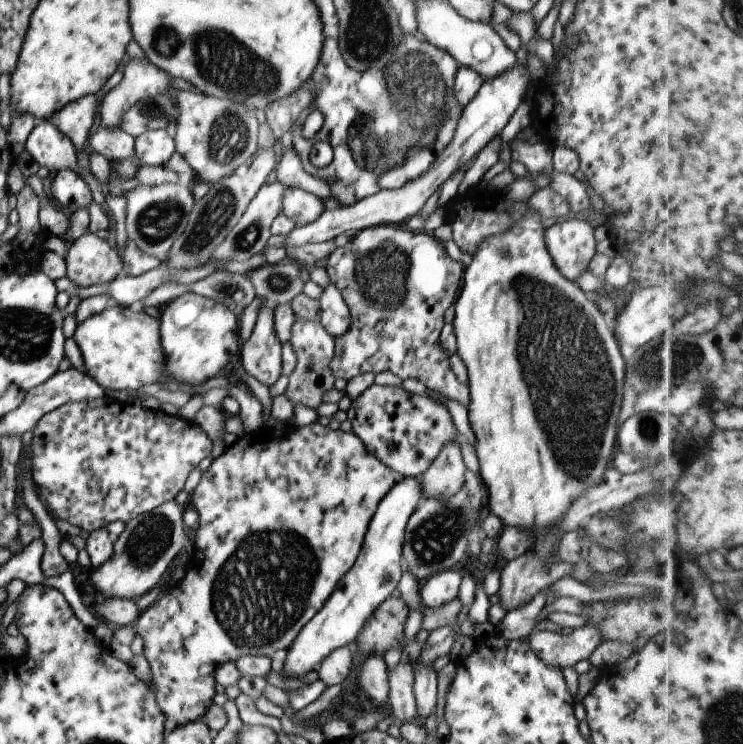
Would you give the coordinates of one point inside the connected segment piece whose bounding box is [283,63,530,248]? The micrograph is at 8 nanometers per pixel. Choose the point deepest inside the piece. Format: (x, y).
(484, 117)

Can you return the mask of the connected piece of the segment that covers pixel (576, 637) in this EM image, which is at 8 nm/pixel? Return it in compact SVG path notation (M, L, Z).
M584 625L574 629L569 635L538 631L538 634L530 636L527 643L542 662L561 670L574 667L580 660L589 659L603 638L600 629L592 625Z

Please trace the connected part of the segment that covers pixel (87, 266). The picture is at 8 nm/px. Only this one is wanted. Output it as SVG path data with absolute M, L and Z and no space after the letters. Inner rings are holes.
M96 233L79 236L65 254L67 277L80 288L112 282L123 270L117 251Z

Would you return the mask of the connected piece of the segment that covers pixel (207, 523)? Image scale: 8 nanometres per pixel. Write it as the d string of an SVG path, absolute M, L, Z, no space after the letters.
M318 421L297 428L286 424L279 430L269 428L264 424L260 430L237 437L232 444L226 446L224 452L215 458L209 468L201 474L199 484L190 493L188 506L198 513L199 524L194 540L189 546L192 552L183 579L168 592L162 593L154 604L141 611L134 624L136 634L142 636L143 655L152 672L149 687L165 716L167 727L176 727L194 722L196 719L204 719L212 704L212 698L217 694L214 691L214 685L217 682L216 668L227 662L236 662L248 655L264 655L271 658L277 650L288 650L304 624L324 606L335 586L356 562L373 514L380 501L395 484L390 467L368 452L364 443L354 433L350 434L340 429L332 431L328 426L320 425Z

